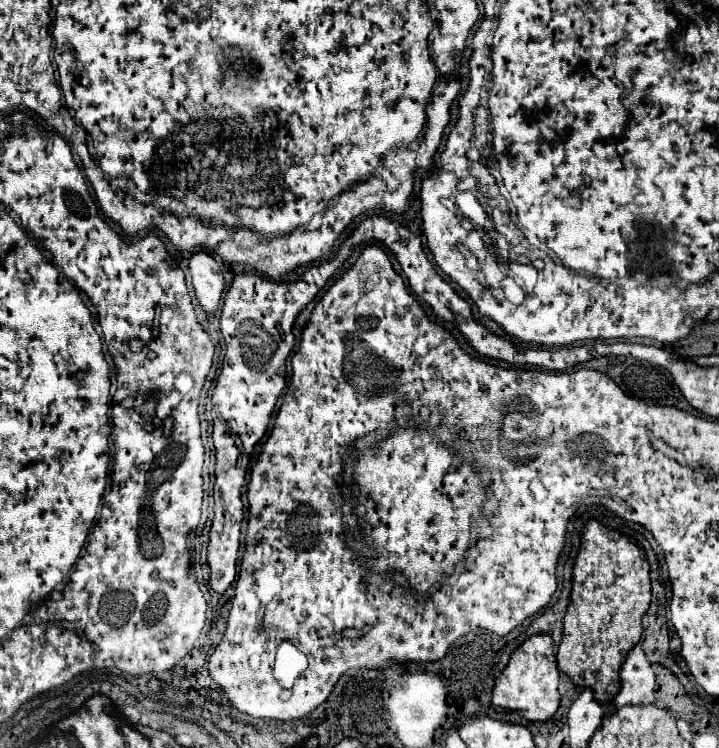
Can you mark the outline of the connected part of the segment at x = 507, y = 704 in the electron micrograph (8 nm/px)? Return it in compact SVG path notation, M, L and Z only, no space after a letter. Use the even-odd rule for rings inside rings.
M533 635L529 637L509 659L503 673L495 679L491 693L491 707L495 711L517 711L531 723L549 721L559 709L559 669L553 649L551 635Z

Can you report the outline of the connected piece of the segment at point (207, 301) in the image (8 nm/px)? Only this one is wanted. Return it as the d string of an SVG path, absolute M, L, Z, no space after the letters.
M197 251L189 257L189 273L195 295L207 313L213 313L223 295L223 275L219 263L205 251Z

